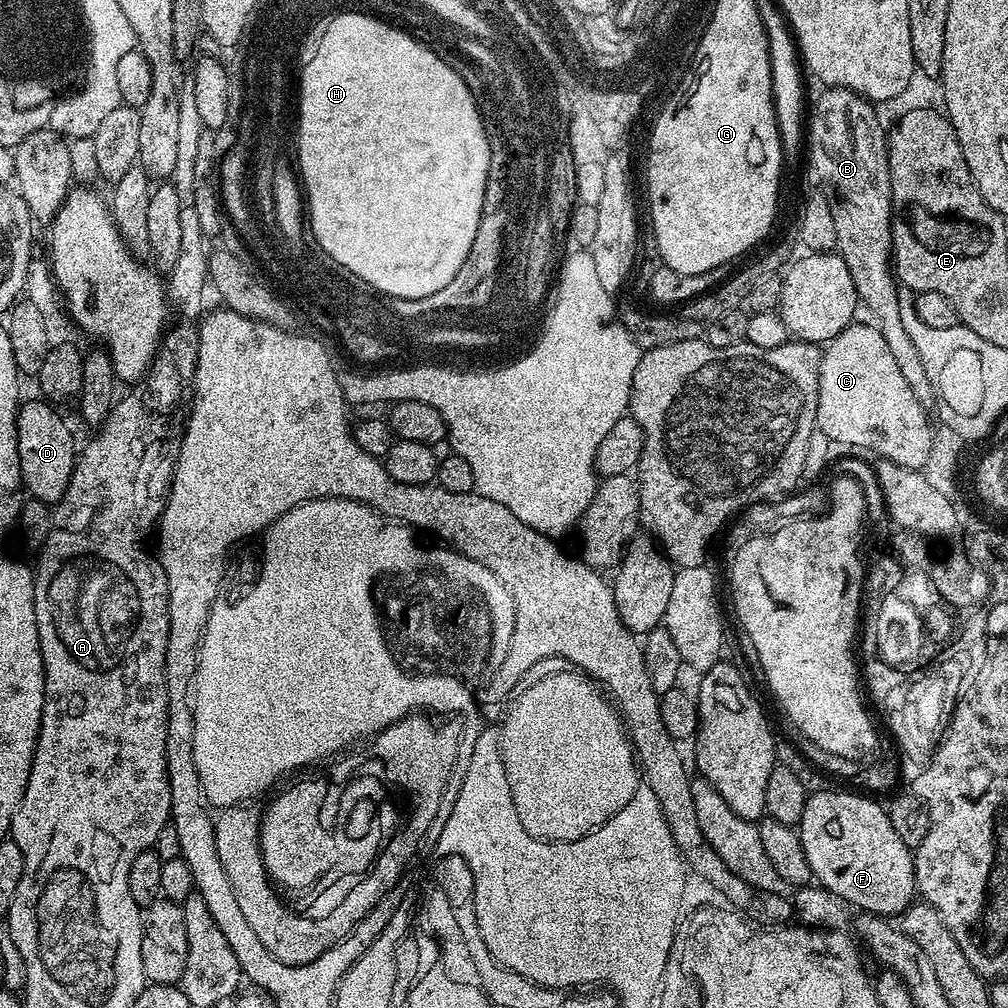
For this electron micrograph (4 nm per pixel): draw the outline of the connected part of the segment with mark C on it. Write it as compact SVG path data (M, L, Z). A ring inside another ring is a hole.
M853 322L837 334L833 340L828 341L826 347L823 349L820 357L820 373L818 374L818 414L816 415L816 426L826 434L826 437L833 440L838 446L849 444L852 448L869 448L872 452L877 452L876 456L881 460L889 460L897 463L898 466L904 468L912 468L923 470L927 464L927 458L930 456L932 440L934 431L933 425L930 423L927 414L924 412L922 406L918 404L914 393L910 390L910 385L906 379L902 378L902 373L898 370L898 365L894 362L894 357L890 354L890 349L886 346L886 341L880 333L879 327L868 324L860 324L861 322Z

